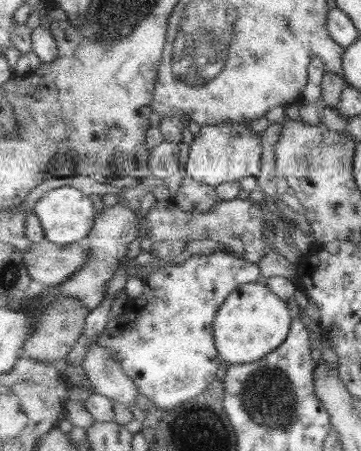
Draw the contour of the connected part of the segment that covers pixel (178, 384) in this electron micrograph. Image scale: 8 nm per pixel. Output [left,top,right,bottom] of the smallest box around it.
[98,251,263,410]

